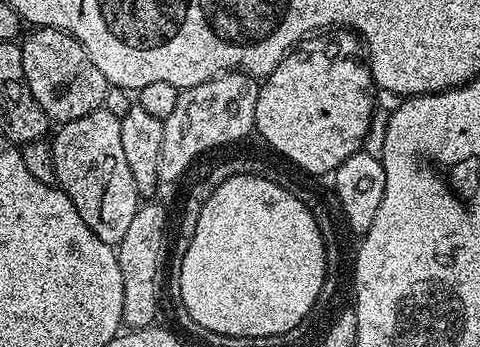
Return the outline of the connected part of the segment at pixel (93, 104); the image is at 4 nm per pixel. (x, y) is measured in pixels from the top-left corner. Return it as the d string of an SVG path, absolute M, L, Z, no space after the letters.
M41 27L30 33L21 43L25 81L48 120L55 122L56 119L56 124L62 125L100 110L109 84L101 69L93 65L87 50L72 35L52 27Z

